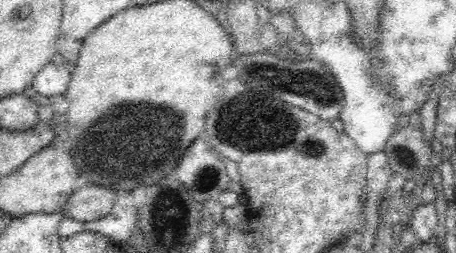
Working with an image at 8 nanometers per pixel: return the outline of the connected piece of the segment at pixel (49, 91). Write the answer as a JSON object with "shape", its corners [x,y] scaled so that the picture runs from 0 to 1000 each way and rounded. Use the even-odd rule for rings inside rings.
{"shape":[[[110,245],[75,304],[68,340],[79,352],[81,372],[112,391],[140,383],[149,332],[156,320],[156,265],[140,253]]]}

